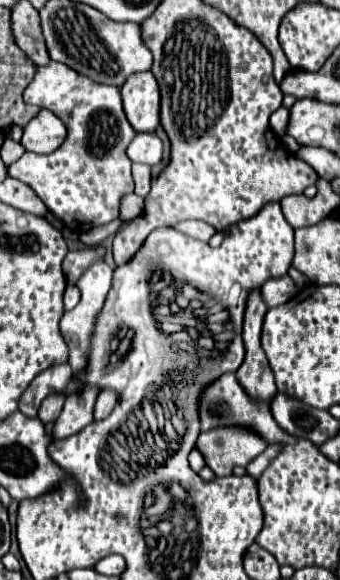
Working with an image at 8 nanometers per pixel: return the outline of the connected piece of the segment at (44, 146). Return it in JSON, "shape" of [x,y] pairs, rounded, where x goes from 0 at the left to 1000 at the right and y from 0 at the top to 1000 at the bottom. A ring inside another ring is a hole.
{"shape":[[[124,188],[76,219],[65,250],[94,264],[159,264],[194,240],[194,219],[153,191]]]}

